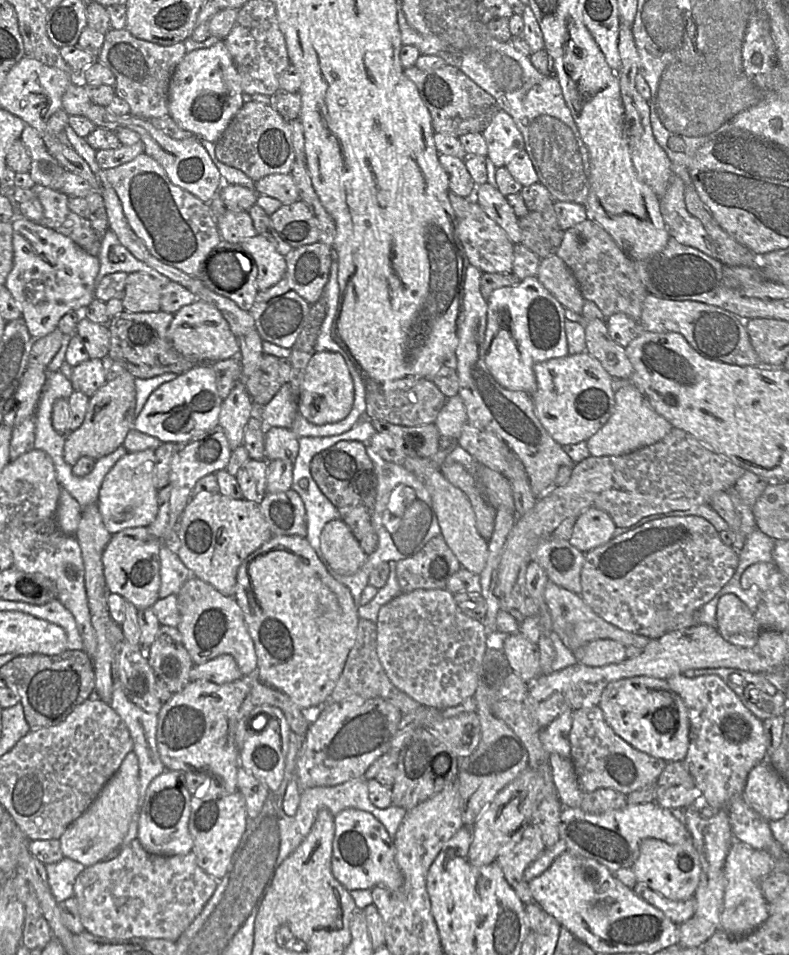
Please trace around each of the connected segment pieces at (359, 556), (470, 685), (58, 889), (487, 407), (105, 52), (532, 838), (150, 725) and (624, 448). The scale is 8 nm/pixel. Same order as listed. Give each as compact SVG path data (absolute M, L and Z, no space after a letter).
M342 519L326 523L320 535L320 547L329 565L341 575L356 573L368 557Z
M446 588L402 592L380 608L376 625L378 657L387 676L399 690L421 705L439 710L457 706L473 697L488 647L487 629L482 621L461 612L452 592Z
M64 857L57 863L46 864L45 868L48 884L55 900L59 903L73 897L75 880L85 866Z
M468 265L463 294L464 320L455 350L458 395L463 400L467 422L479 429L492 432L509 447L522 462L534 496L541 498L553 487L559 468L572 468L575 463L540 423L534 411L531 395L502 387L489 373L484 361L487 301L480 293L481 276L482 272L478 268Z
M110 29L97 61L111 70L116 83L115 95L125 100L130 114L147 120L169 115L169 86L173 72L186 54L184 42L162 46L133 36L127 29Z
M530 824L524 829L521 839L501 852L495 860L506 881L524 904L534 903L528 882L524 879L524 871L545 849L540 830Z
M120 686L113 691L109 705L124 721L133 740L133 752L139 765L139 810L150 782L166 771L157 749L158 716L131 702Z
M626 385L615 392L613 413L606 424L586 443L590 456L621 456L662 440L673 428L659 415L646 397L633 385Z

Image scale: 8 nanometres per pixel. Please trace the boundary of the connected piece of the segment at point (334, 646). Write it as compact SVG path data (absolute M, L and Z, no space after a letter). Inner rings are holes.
M298 535L272 536L260 548L251 553L240 565L237 572L236 592L234 598L243 612L248 632L253 640L257 656L257 675L260 681L286 694L300 709L308 713L309 719L323 705L330 701L330 695L345 666L348 654L355 644L357 626L360 619L358 605L350 589L337 581L326 569L314 548L306 537Z

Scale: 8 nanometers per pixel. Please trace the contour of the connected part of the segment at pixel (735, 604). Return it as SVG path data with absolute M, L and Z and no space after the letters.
M735 595L721 596L717 604L716 630L728 642L743 647L753 647L761 631L753 613Z

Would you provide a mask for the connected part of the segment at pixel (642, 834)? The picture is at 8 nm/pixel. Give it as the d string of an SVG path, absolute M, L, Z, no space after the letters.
M656 802L628 805L617 810L610 810L601 814L591 814L580 807L563 808L560 813L558 832L559 838L564 840L567 850L571 853L589 858L607 867L611 872L621 868L631 868L639 855L640 842L645 838L655 838L670 845L684 842L688 837L688 830L681 819L682 810L669 810Z

